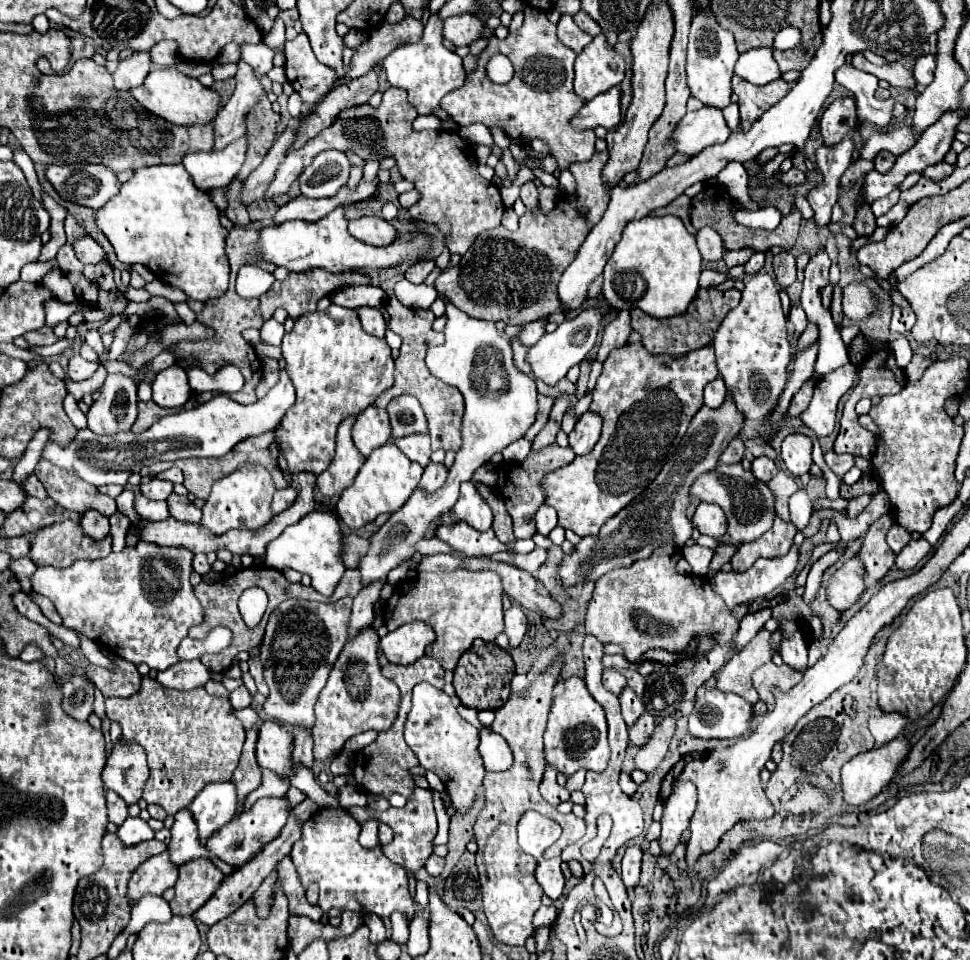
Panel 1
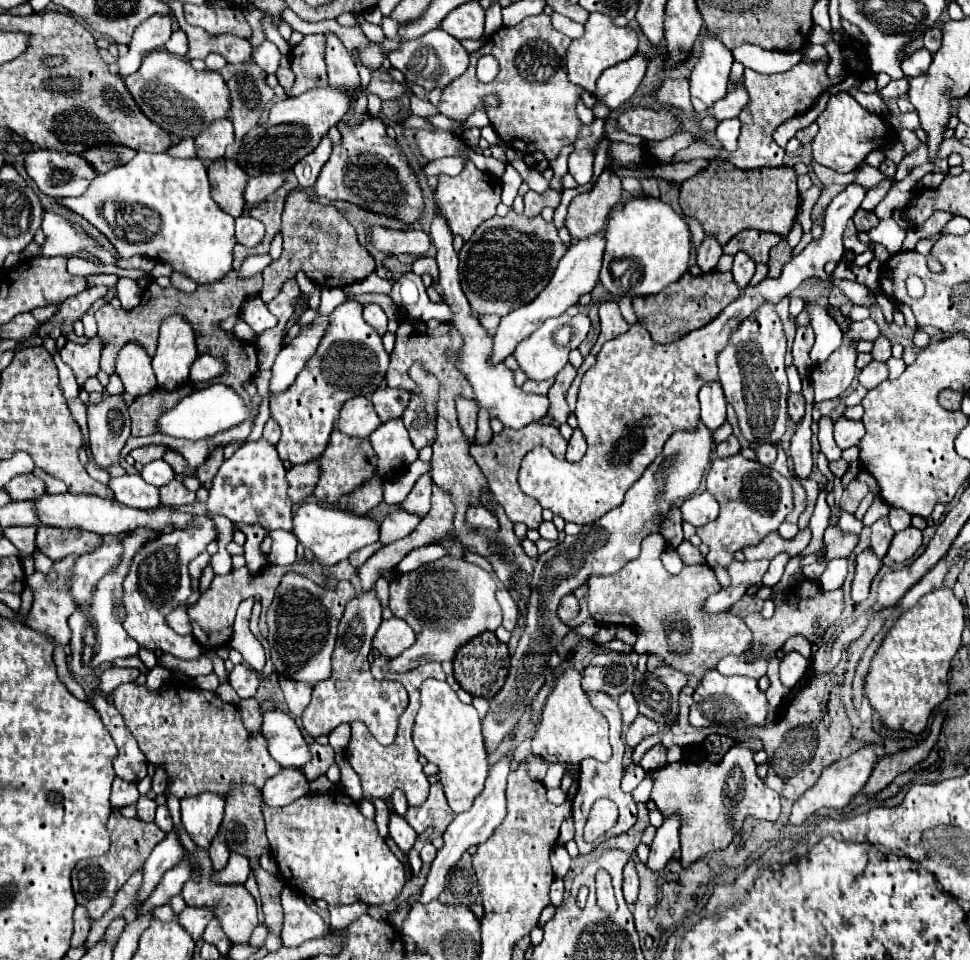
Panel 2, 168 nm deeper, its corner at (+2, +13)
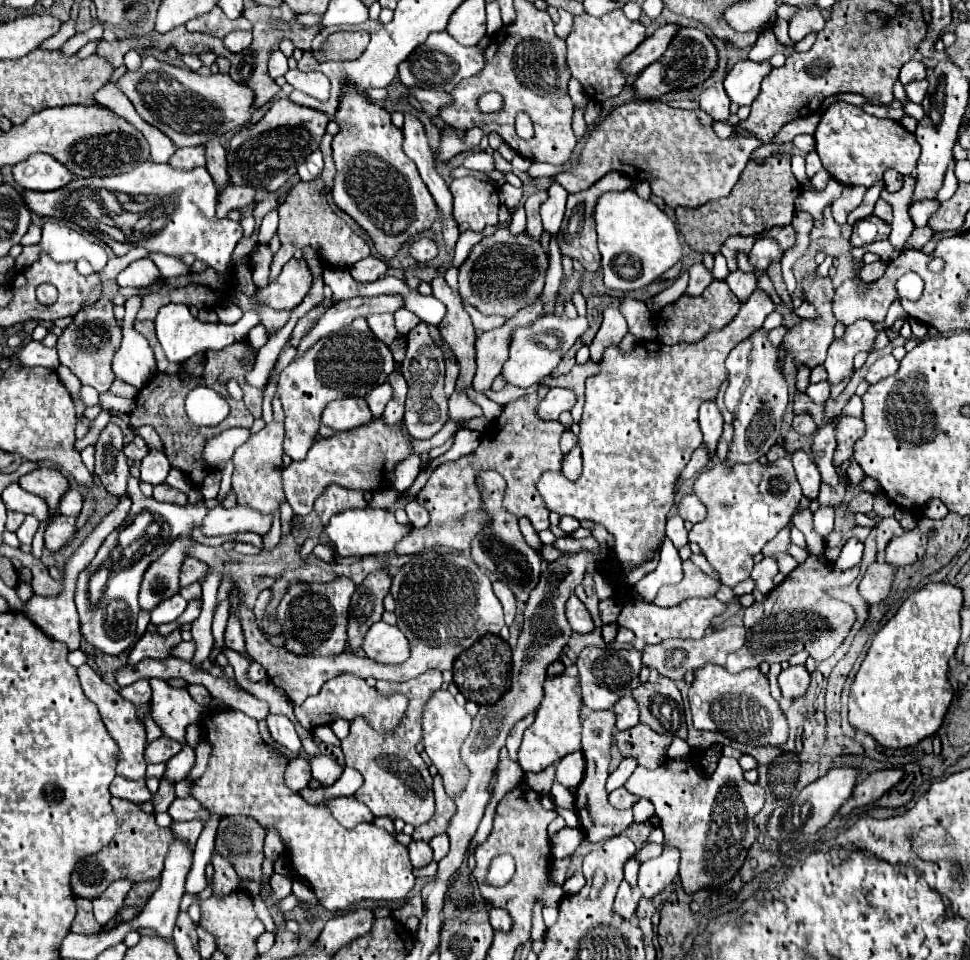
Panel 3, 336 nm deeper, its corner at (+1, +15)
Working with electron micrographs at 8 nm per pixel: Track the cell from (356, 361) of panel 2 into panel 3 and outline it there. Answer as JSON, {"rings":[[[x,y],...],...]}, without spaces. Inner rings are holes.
{"rings":[[[364,318],[354,320],[348,328],[326,336],[318,346],[314,344],[308,352],[296,356],[278,378],[278,394],[286,412],[284,452],[292,460],[302,460],[314,444],[326,402],[348,396],[366,396],[370,390],[388,380],[394,366],[396,362],[390,348],[372,334]]]}

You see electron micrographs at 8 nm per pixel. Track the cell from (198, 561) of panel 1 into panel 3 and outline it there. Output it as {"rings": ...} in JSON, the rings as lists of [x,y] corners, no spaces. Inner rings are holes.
{"rings":[[[186,558],[182,562],[182,570],[180,570],[180,588],[186,588],[192,582],[198,582],[204,572],[208,570],[208,566],[196,558]]]}

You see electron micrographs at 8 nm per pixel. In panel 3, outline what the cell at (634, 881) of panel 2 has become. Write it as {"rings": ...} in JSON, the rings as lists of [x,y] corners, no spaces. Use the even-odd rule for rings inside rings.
{"rings":[[[624,880],[618,888],[618,894],[616,894],[616,900],[614,900],[614,908],[612,908],[618,916],[622,916],[624,920],[630,920],[636,912],[636,902],[632,898],[632,888],[630,884]]]}

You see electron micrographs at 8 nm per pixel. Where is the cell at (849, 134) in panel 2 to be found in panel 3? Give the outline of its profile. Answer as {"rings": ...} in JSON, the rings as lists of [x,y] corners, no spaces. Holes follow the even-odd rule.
{"rings":[[[836,102],[822,114],[814,138],[822,166],[832,174],[834,180],[846,186],[870,188],[882,182],[882,176],[888,168],[898,170],[902,176],[912,176],[920,156],[920,144],[912,132],[894,120],[870,116],[858,106],[846,102]]]}

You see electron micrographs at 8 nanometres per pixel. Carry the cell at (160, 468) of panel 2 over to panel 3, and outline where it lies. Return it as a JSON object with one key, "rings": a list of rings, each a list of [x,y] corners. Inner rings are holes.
{"rings":[[[150,448],[150,452],[140,462],[140,480],[156,486],[166,480],[168,472],[170,472],[170,462],[168,462],[166,454]]]}

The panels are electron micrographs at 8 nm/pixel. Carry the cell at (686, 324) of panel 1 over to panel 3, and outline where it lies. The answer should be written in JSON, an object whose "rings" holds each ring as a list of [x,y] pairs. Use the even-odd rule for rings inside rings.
{"rings":[[[712,280],[712,284],[700,296],[696,296],[696,298],[682,296],[674,304],[668,304],[658,316],[654,316],[654,324],[656,324],[656,330],[660,334],[662,344],[698,342],[706,334],[730,324],[736,318],[738,308],[740,308],[740,300],[732,294],[728,284],[720,282],[720,280]]]}

